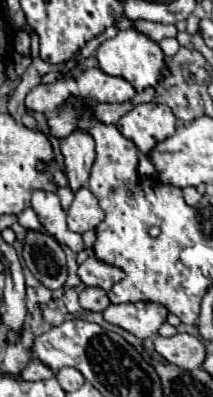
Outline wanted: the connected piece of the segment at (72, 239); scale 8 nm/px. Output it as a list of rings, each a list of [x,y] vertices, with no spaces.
[[[36,190],[32,194],[32,208],[38,214],[40,222],[44,224],[44,228],[48,230],[48,234],[52,234],[60,244],[72,248],[72,252],[84,250],[82,236],[76,232],[70,232],[66,226],[66,212],[62,210],[60,198],[56,196],[56,192]]]

